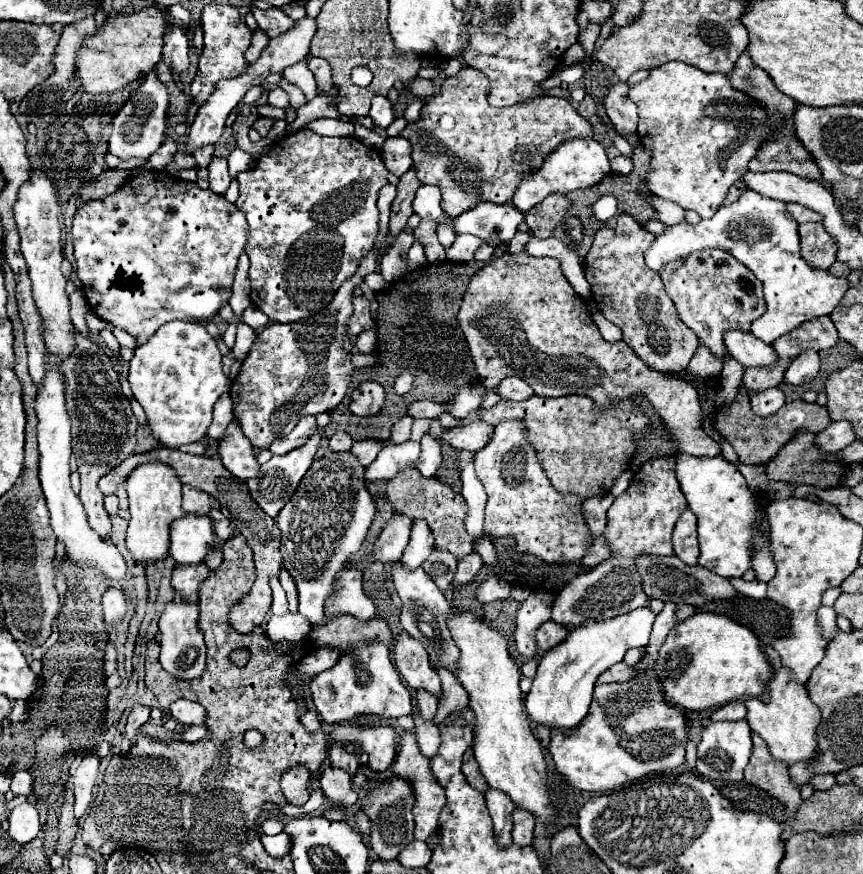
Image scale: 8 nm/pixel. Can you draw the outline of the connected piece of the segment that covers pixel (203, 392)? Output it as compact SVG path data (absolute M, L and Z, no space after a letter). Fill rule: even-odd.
M170 321L134 351L128 383L146 411L154 437L166 447L178 449L184 443L206 437L206 429L212 423L212 407L232 385L220 361L222 355L214 337L198 321Z

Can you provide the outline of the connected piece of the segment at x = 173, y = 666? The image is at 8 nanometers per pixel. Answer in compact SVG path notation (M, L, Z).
M178 599L170 601L160 617L160 663L162 667L172 673L178 679L194 679L204 671L206 663L206 645L204 645L204 635L198 629L198 619L200 619L200 607L198 601L192 599Z

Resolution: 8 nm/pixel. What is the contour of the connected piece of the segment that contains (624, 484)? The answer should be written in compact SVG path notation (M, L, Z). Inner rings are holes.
M628 469L628 471L624 471L624 473L622 473L622 475L620 475L620 477L614 481L614 487L612 487L612 491L610 491L610 493L612 493L614 497L622 495L622 493L628 489L628 485L630 485L632 475L634 475L634 473L632 473L630 469Z

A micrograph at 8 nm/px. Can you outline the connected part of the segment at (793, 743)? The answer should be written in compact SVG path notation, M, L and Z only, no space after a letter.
M780 667L766 693L746 699L744 707L748 711L746 721L750 729L768 743L768 749L776 759L792 765L798 761L810 761L816 755L816 727L820 723L820 709L788 667Z

